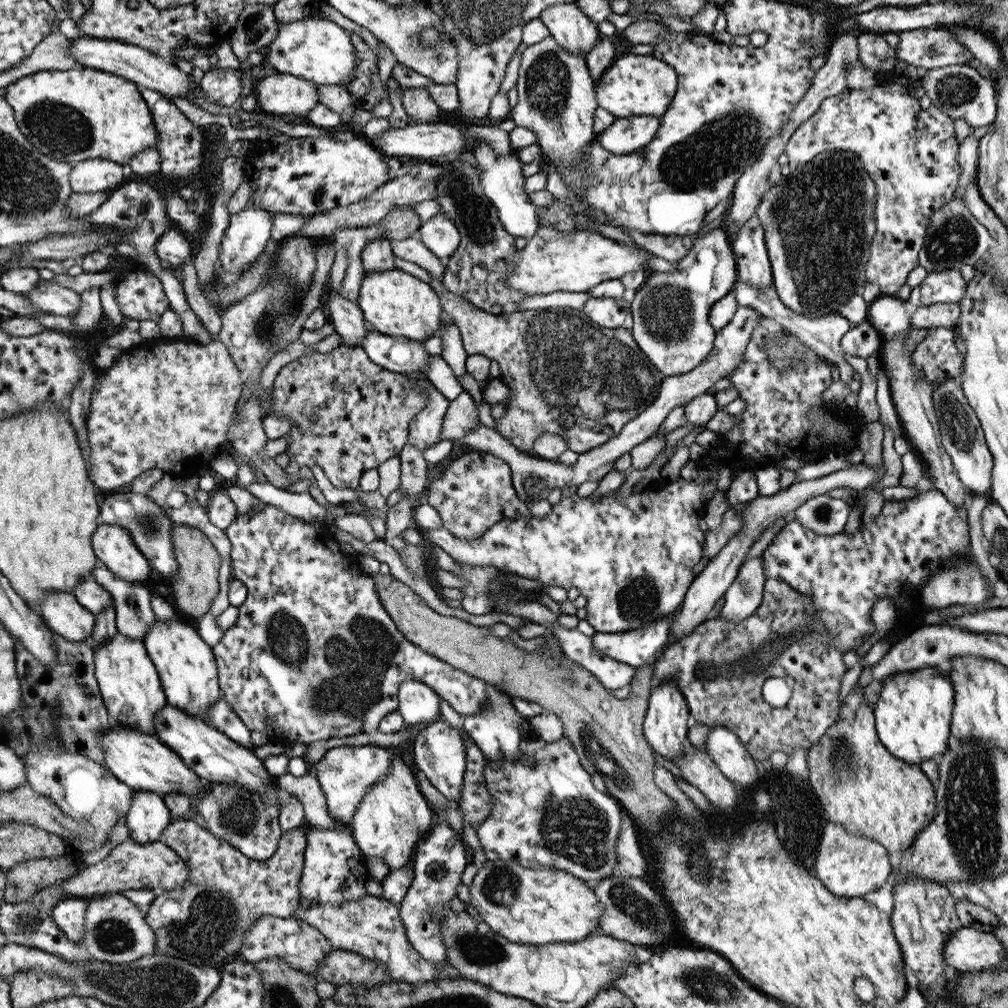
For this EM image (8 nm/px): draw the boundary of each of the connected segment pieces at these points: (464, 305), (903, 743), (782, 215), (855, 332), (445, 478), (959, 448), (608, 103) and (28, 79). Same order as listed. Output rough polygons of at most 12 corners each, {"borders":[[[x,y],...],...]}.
{"borders":[[[432,277],[510,393],[524,454],[613,440],[664,376],[630,329],[566,307],[484,312]],[[936,667],[898,671],[873,706],[894,757],[938,760],[955,690]],[[850,151],[755,214],[774,290],[808,317],[866,284],[874,182]],[[866,320],[841,339],[845,354],[878,353],[884,338]],[[474,450],[427,488],[458,539],[533,516],[510,466]],[[961,385],[933,388],[941,442],[964,487],[991,501],[993,455]],[[652,54],[618,57],[595,84],[616,118],[661,117],[678,73]],[[78,66],[7,87],[38,151],[126,164],[159,133],[141,88]]]}

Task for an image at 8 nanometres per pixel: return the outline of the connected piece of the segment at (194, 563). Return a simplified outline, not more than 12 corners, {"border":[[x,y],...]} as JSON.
{"border":[[174,524],[171,603],[189,619],[217,600],[220,556],[201,529]]}

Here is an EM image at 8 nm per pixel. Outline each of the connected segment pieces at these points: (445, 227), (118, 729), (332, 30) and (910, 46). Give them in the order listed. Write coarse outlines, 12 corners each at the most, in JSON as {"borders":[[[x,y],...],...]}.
{"borders":[[[440,212],[422,223],[421,241],[439,259],[451,257],[461,240]],[[115,724],[108,770],[133,791],[192,798],[201,778],[156,734]],[[323,18],[278,24],[267,63],[315,84],[348,84],[350,33]],[[945,29],[900,31],[896,56],[916,68],[974,56]]]}

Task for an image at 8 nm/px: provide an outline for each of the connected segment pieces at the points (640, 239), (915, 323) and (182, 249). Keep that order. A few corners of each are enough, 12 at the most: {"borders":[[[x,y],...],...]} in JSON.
{"borders":[[[626,234],[641,248],[671,263],[686,256],[689,236]],[[959,303],[920,306],[911,328],[960,324]],[[174,228],[160,236],[156,253],[176,270],[192,256],[188,234]]]}

